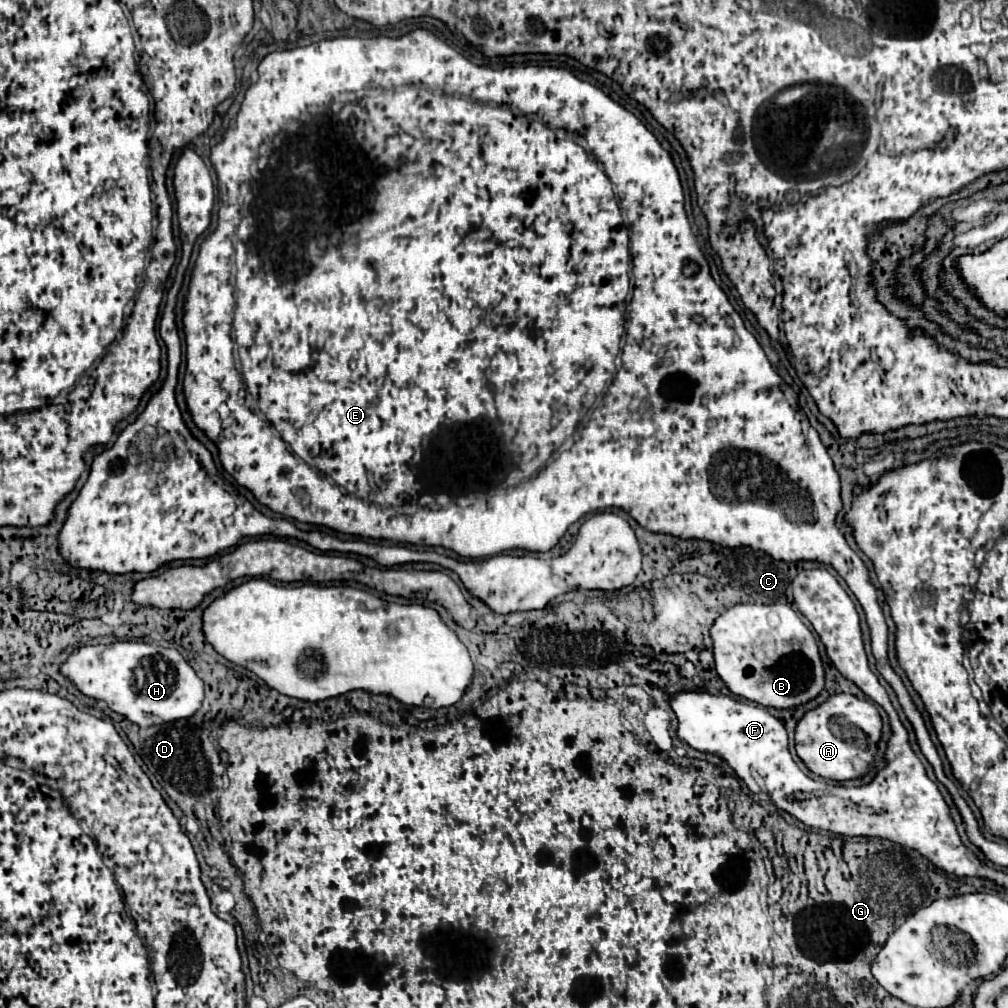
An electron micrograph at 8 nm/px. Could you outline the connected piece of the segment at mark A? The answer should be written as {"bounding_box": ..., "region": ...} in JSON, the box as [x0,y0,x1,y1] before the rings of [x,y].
{"bounding_box":[794,693,882,781],"region":[[[834,693],[822,705],[806,711],[798,719],[794,743],[798,757],[812,773],[824,779],[844,781],[868,773],[880,733],[882,719],[870,701],[848,693]]]}

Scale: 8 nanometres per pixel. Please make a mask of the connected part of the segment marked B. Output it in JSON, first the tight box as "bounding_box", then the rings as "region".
{"bounding_box":[712,603,824,709],"region":[[[738,603],[712,625],[716,673],[730,693],[764,707],[788,709],[814,699],[824,687],[824,669],[810,629],[788,605]]]}

